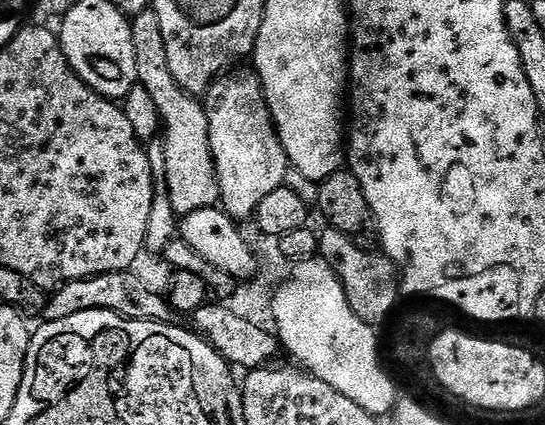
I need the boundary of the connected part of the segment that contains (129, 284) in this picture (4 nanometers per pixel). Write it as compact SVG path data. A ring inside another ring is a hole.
M117 271L107 275L94 275L91 279L74 279L64 283L47 298L46 307L41 313L45 322L64 321L64 317L72 317L72 313L85 311L111 311L125 319L139 319L153 323L177 324L180 319L179 312L170 306L165 298L162 299L146 287L142 279L137 279L130 271Z

